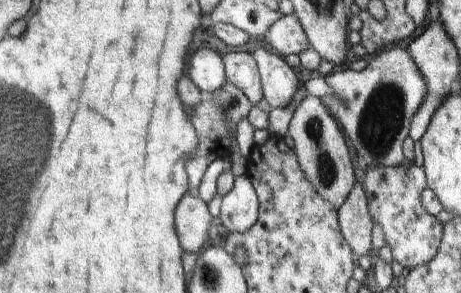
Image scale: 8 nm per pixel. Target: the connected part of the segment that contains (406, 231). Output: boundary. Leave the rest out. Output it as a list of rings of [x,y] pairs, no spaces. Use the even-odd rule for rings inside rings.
[[[375,164],[363,168],[369,215],[384,230],[385,245],[390,249],[393,260],[410,270],[432,261],[443,237],[444,223],[422,206],[421,192],[409,184],[409,167]]]

